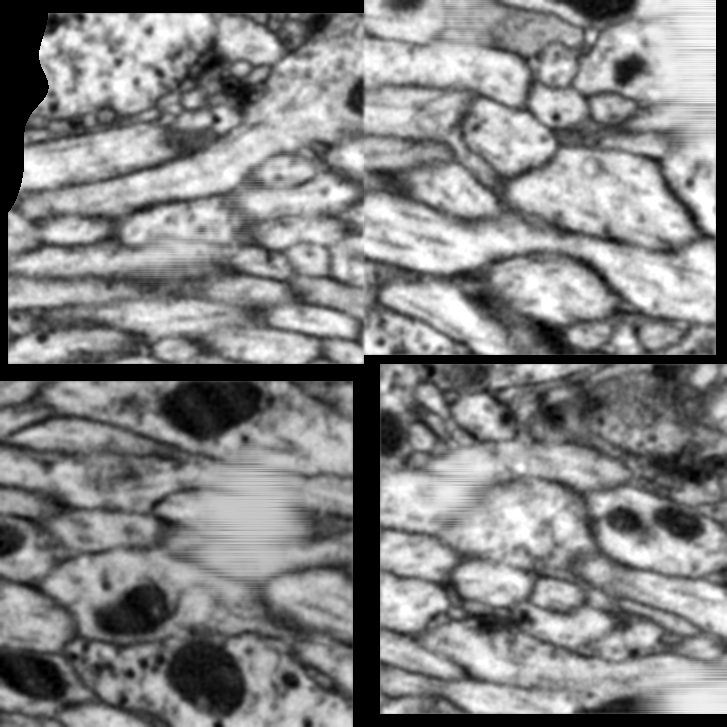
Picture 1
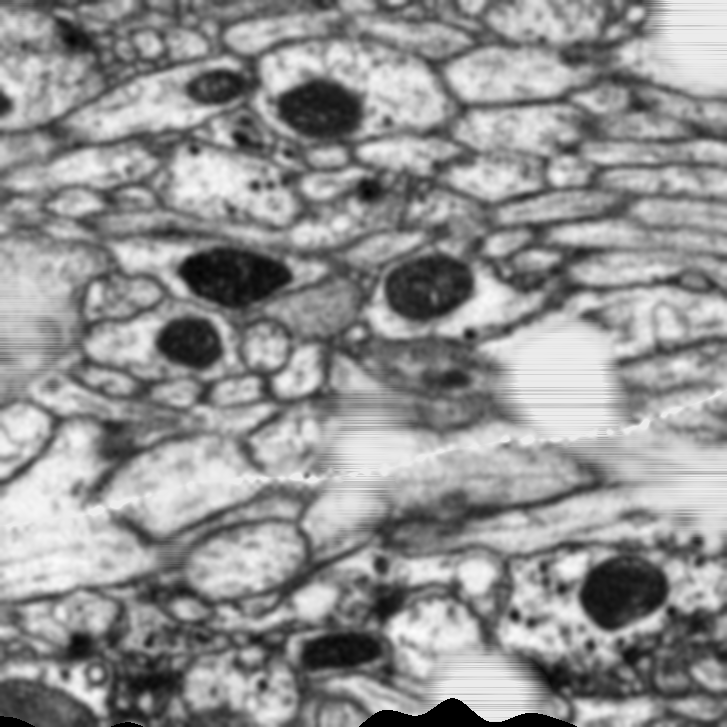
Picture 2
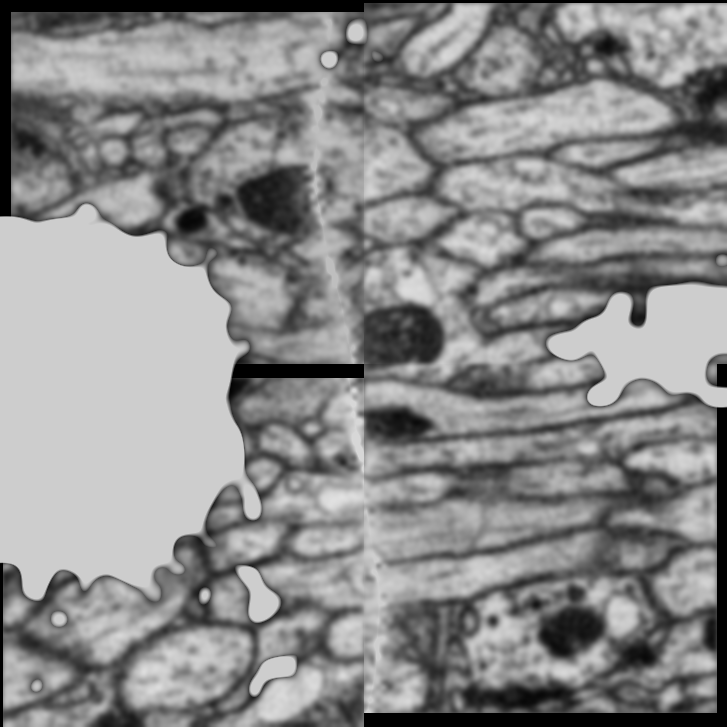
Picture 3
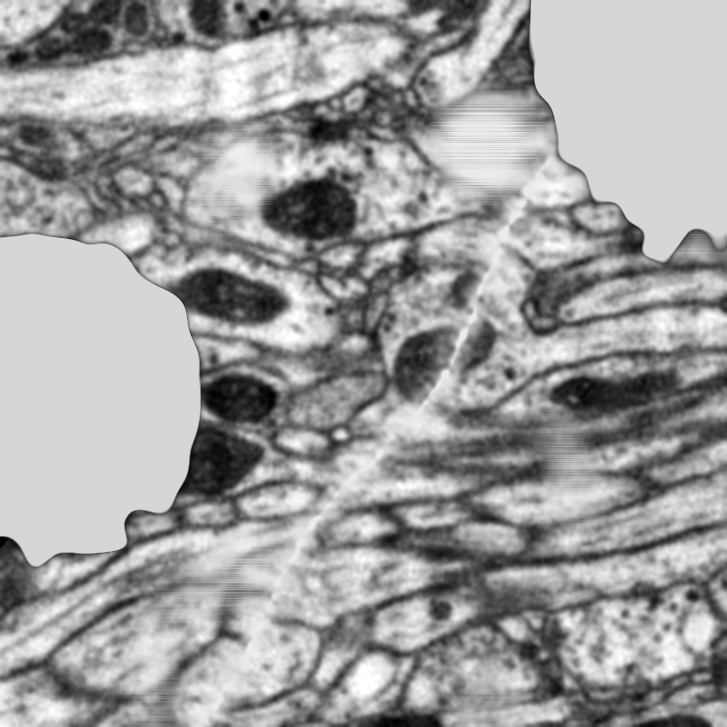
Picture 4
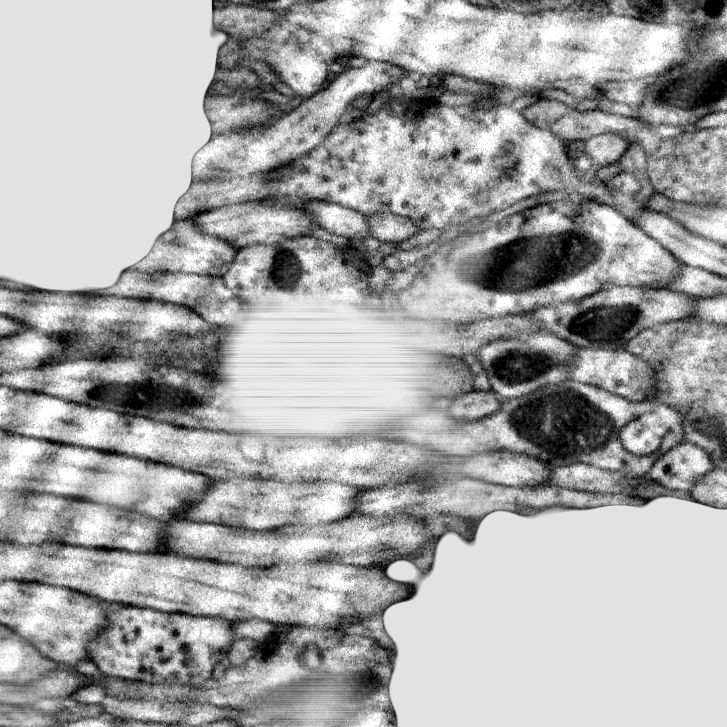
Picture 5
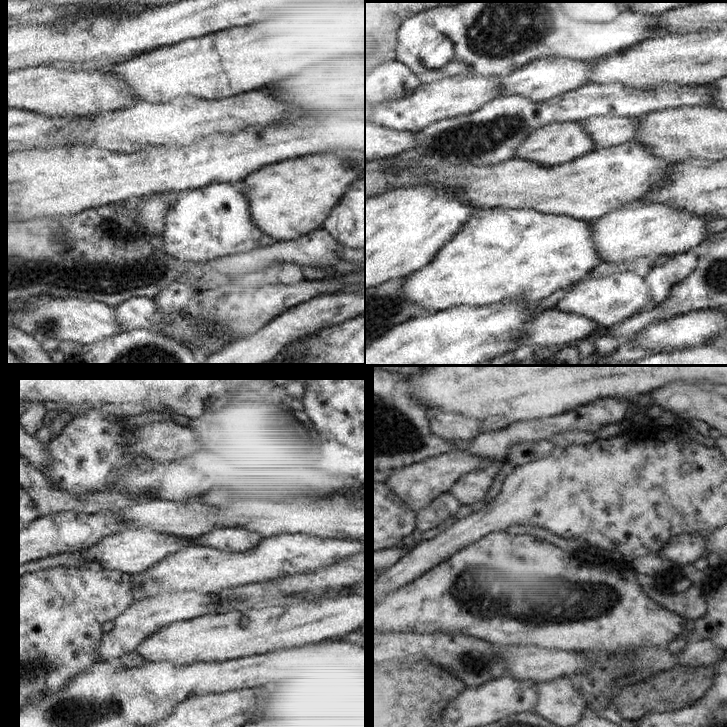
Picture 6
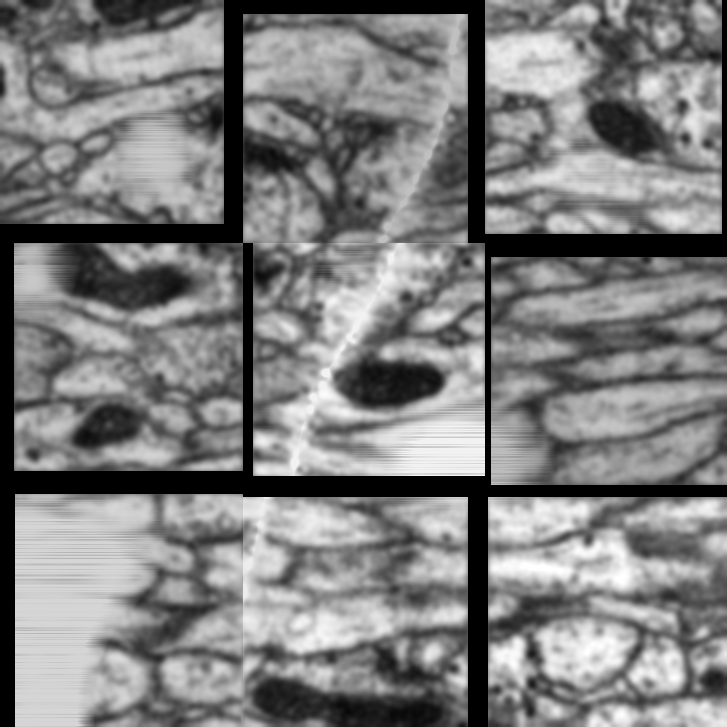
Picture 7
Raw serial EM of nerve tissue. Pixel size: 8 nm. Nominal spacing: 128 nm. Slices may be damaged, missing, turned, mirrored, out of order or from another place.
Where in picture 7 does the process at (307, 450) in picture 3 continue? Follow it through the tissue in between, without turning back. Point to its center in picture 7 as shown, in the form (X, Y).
(177, 419)

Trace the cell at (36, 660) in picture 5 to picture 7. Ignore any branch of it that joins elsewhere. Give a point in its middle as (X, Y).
(660, 671)

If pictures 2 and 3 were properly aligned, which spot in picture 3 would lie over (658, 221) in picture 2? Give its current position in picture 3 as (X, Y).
(613, 269)

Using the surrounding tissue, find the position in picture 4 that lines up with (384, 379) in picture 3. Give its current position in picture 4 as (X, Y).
(446, 402)

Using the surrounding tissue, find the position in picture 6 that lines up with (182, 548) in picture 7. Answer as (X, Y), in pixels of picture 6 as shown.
(592, 115)

